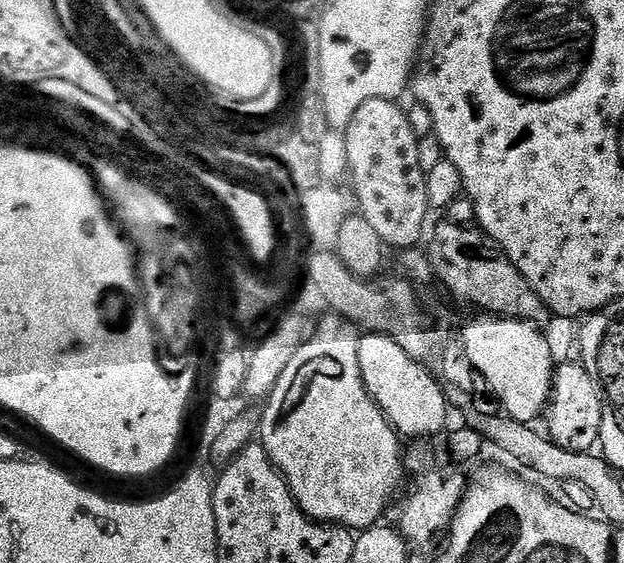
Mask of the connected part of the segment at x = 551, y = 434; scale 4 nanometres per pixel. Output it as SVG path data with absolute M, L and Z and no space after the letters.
M584 365L556 367L553 376L553 392L549 396L547 419L548 437L556 446L562 446L576 454L592 451L598 445L603 420L603 395L591 374L585 372Z

